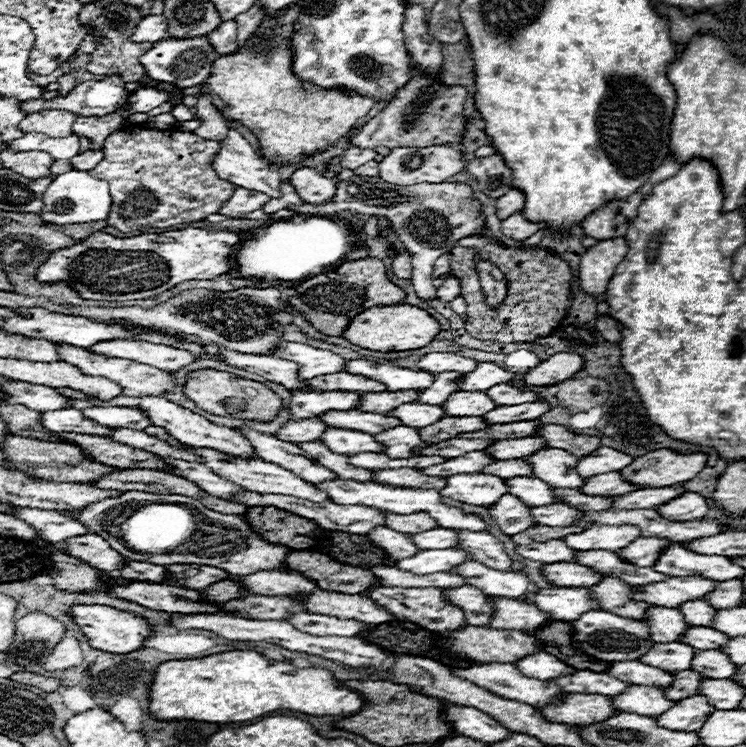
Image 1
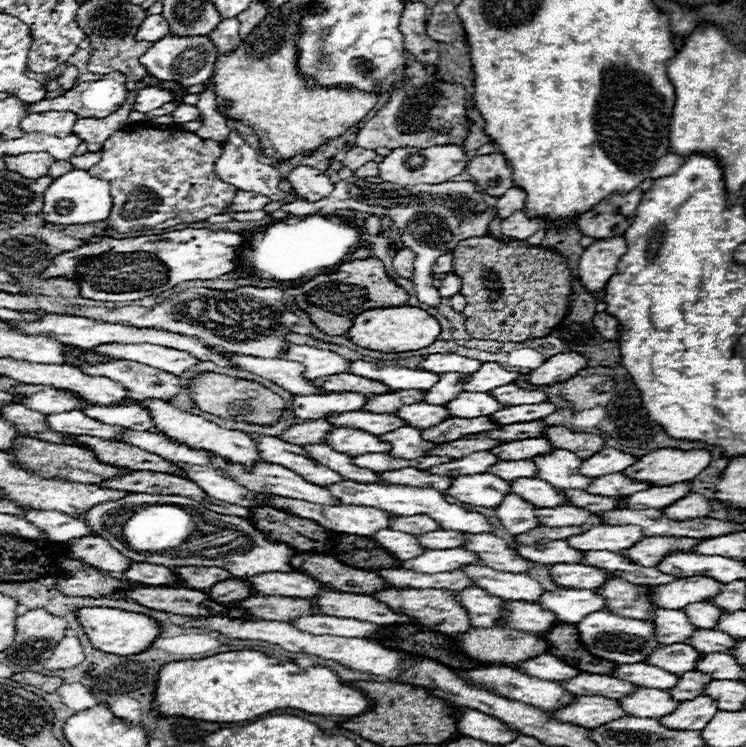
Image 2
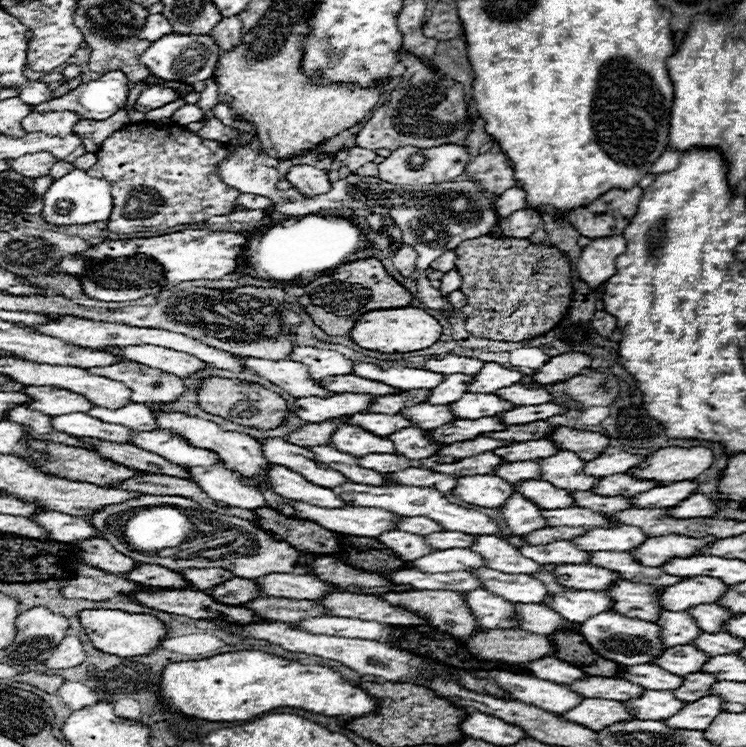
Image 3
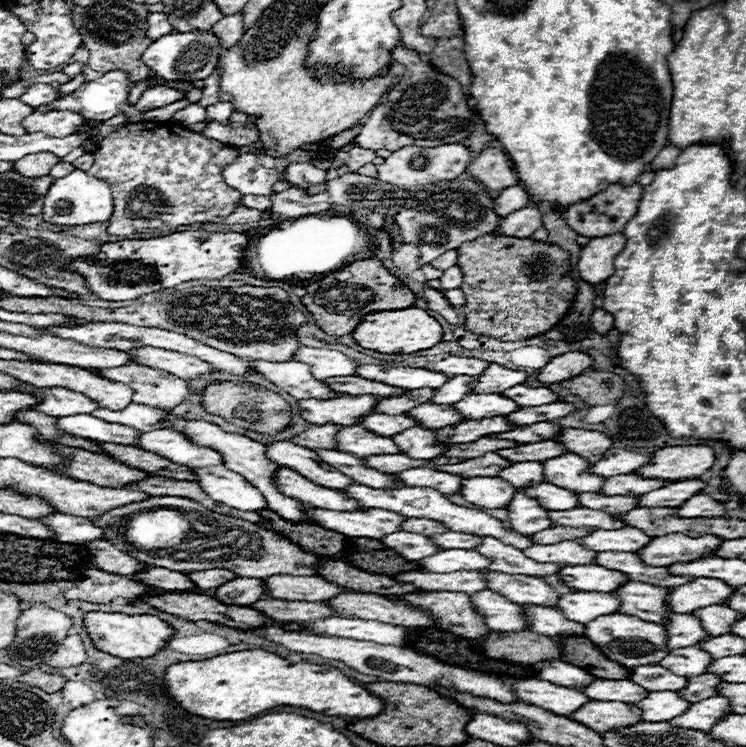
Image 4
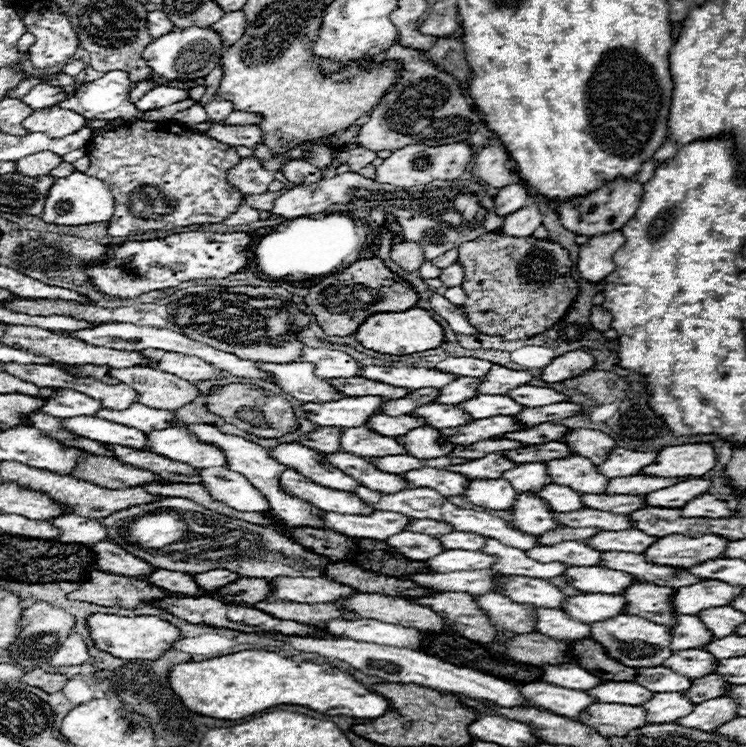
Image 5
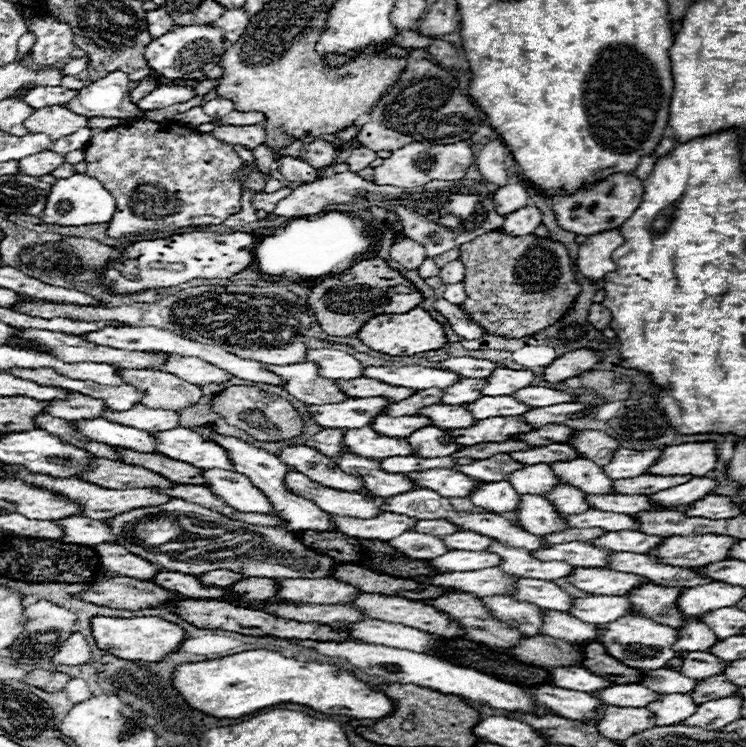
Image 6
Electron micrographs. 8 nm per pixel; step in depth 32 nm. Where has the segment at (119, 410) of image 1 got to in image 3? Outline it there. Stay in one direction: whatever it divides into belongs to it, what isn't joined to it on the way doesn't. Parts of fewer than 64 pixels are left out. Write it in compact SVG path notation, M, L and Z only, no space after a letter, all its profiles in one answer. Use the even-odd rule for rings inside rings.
M130 402L128 406L118 408L118 410L94 406L92 412L88 412L88 414L94 416L94 418L100 418L102 422L116 422L116 424L122 424L122 426L132 426L132 430L136 430L136 432L158 430L156 412L150 406L136 404L136 402Z

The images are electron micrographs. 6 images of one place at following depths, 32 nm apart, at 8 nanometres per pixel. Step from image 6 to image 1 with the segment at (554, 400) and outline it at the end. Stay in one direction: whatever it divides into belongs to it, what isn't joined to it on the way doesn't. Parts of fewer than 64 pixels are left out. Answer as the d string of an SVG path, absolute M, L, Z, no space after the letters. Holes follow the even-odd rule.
M492 386L492 390L486 390L486 394L496 402L504 406L514 406L514 404L526 404L526 402L540 402L542 396L538 392L530 390L518 390L514 386Z

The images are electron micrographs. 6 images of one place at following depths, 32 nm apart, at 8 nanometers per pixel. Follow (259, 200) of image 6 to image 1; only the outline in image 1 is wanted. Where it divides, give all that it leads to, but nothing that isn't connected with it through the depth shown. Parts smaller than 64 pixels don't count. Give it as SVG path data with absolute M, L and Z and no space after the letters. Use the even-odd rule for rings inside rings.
M236 188L232 198L228 200L228 204L224 204L224 210L220 210L220 214L236 218L238 214L260 210L268 200L270 198L266 194L256 194L252 190L240 190L240 188Z

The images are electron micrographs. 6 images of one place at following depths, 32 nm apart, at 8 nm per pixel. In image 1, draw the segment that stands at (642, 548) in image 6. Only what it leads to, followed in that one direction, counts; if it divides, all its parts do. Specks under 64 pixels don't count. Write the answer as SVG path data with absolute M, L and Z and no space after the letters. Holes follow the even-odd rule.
M592 526L580 534L564 538L574 550L620 550L640 538L640 528L626 526Z

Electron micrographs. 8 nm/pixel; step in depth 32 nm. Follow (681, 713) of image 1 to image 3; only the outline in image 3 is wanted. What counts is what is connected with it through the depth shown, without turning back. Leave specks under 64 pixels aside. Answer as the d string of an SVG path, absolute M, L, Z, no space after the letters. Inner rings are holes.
M720 696L700 698L700 702L688 702L688 706L684 706L676 718L668 718L668 726L684 730L706 730L720 712L724 712Z

